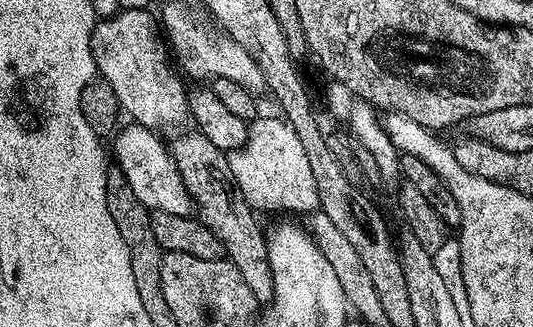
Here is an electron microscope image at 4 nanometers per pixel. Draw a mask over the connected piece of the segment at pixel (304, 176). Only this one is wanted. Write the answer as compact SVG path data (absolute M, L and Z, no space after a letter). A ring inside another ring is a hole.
M262 115L249 122L246 141L229 154L229 160L234 181L251 209L288 209L292 213L309 215L319 208L308 154L296 131L292 131L281 116Z

